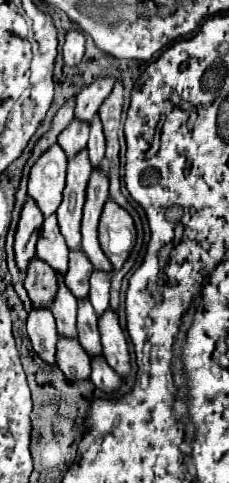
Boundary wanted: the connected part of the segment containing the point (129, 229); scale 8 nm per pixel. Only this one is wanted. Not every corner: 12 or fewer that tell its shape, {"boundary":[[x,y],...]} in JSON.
{"boundary":[[108,199],[98,235],[118,271],[136,243],[130,213]]}

